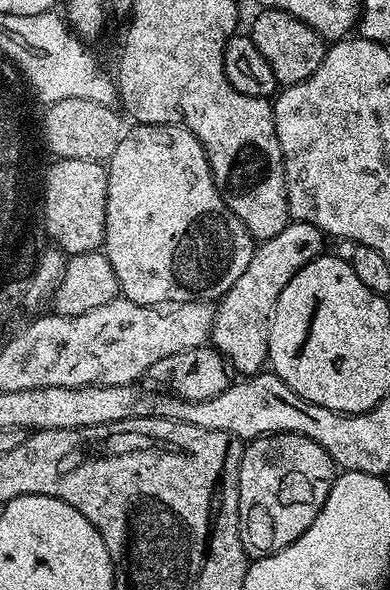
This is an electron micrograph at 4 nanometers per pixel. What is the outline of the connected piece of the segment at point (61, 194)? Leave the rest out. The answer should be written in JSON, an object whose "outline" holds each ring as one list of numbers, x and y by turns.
{"outline":[[57,158,52,162,54,164,46,167,43,172,49,177,46,211,50,232,57,236,61,251,69,256,98,251,105,242,108,167,100,160,83,158]]}

